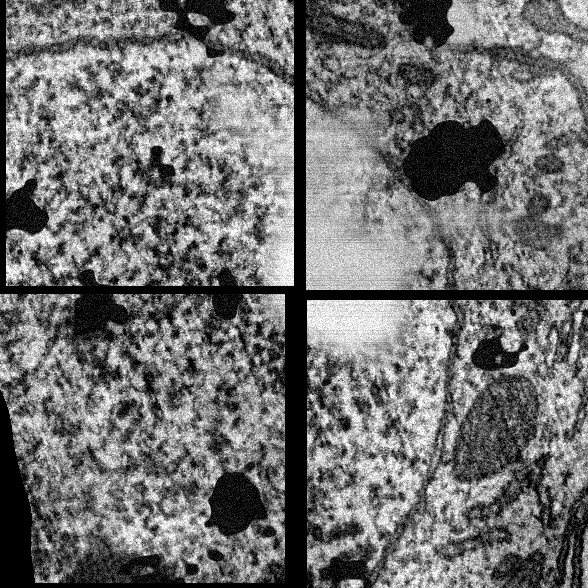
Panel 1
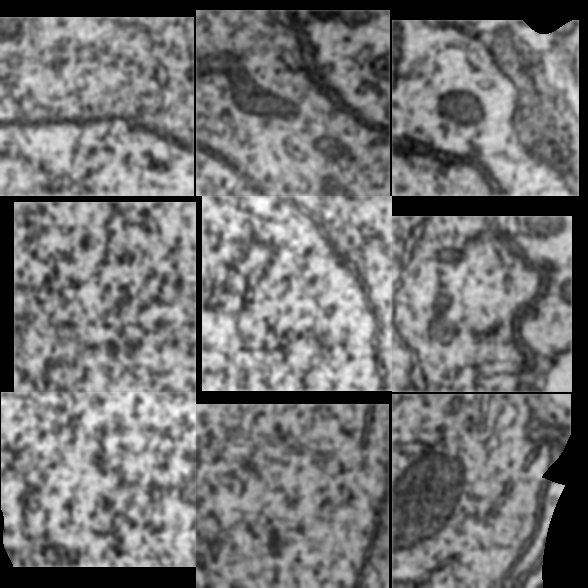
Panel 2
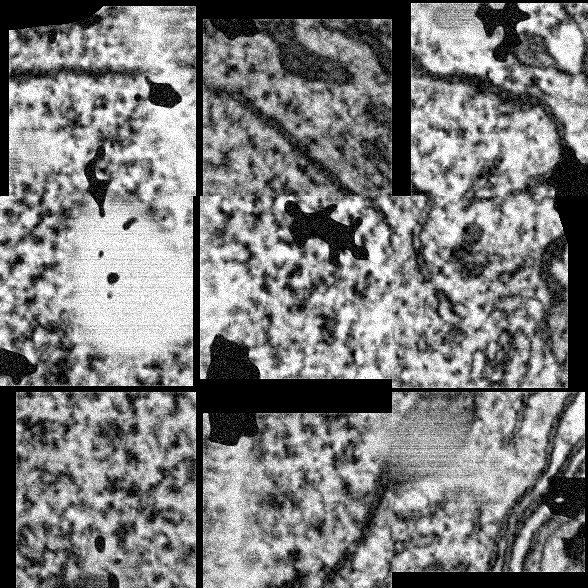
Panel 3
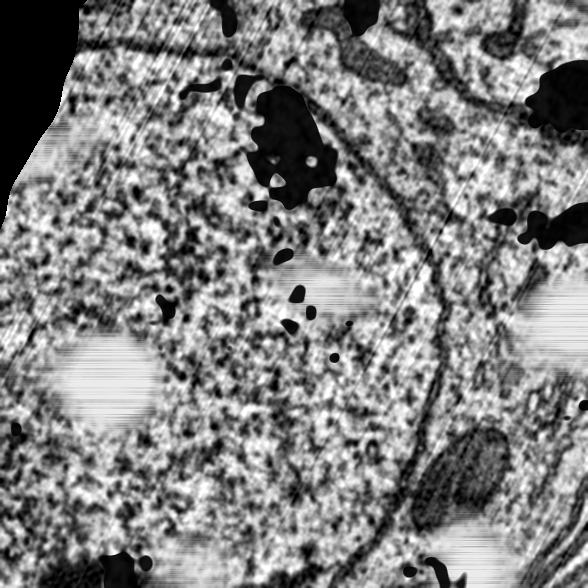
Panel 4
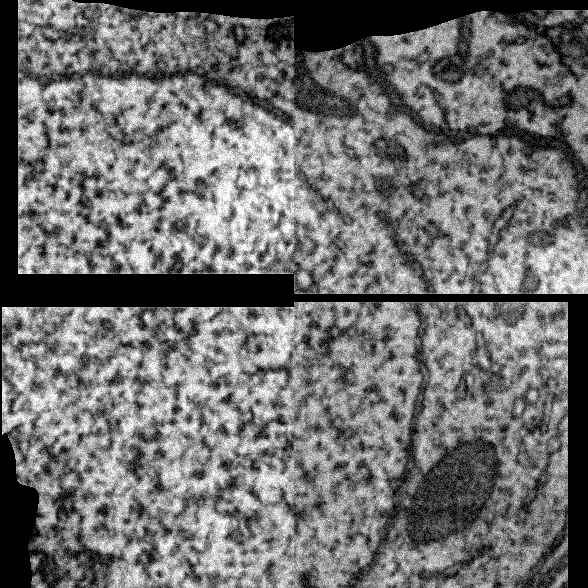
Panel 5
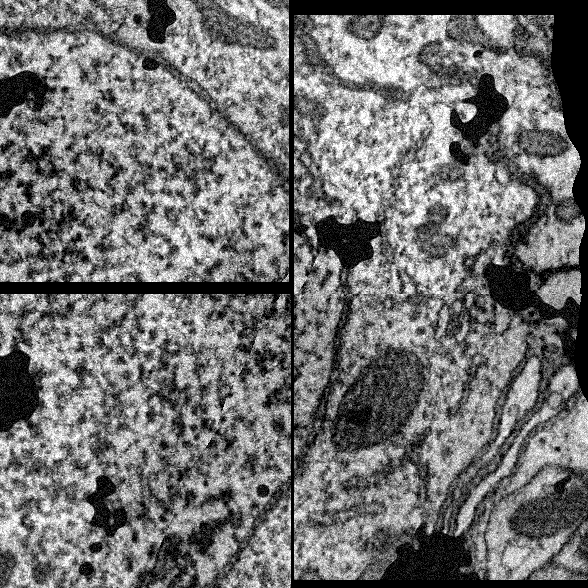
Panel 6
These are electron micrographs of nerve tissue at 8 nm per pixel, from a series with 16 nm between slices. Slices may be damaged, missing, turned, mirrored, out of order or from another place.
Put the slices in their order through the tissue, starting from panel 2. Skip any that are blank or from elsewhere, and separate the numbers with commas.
2, 5, 4, 3, 6, 1

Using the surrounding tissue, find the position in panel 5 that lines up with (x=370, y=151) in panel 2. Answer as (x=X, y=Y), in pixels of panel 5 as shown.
(x=425, y=153)

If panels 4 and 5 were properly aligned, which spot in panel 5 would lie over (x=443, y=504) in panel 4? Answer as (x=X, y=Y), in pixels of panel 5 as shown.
(x=438, y=517)

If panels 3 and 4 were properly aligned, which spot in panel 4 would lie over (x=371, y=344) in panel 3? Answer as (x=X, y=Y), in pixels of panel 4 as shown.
(x=404, y=380)

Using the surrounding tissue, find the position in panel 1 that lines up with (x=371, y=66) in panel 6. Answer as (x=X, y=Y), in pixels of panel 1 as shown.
(x=474, y=28)

